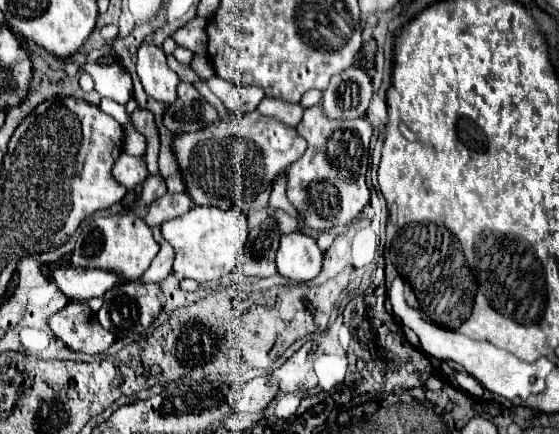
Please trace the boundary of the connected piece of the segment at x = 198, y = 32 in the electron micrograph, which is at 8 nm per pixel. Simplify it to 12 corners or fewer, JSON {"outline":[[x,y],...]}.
{"outline":[[194,17],[172,39],[194,55],[206,53],[206,19]]}

